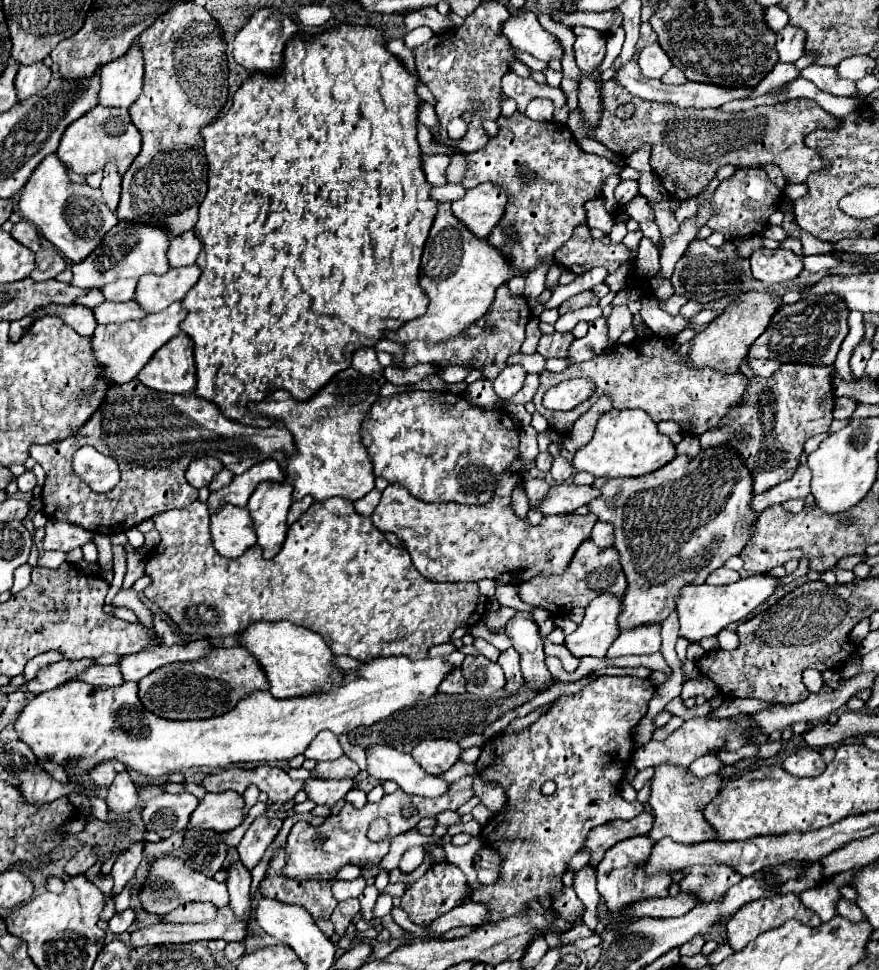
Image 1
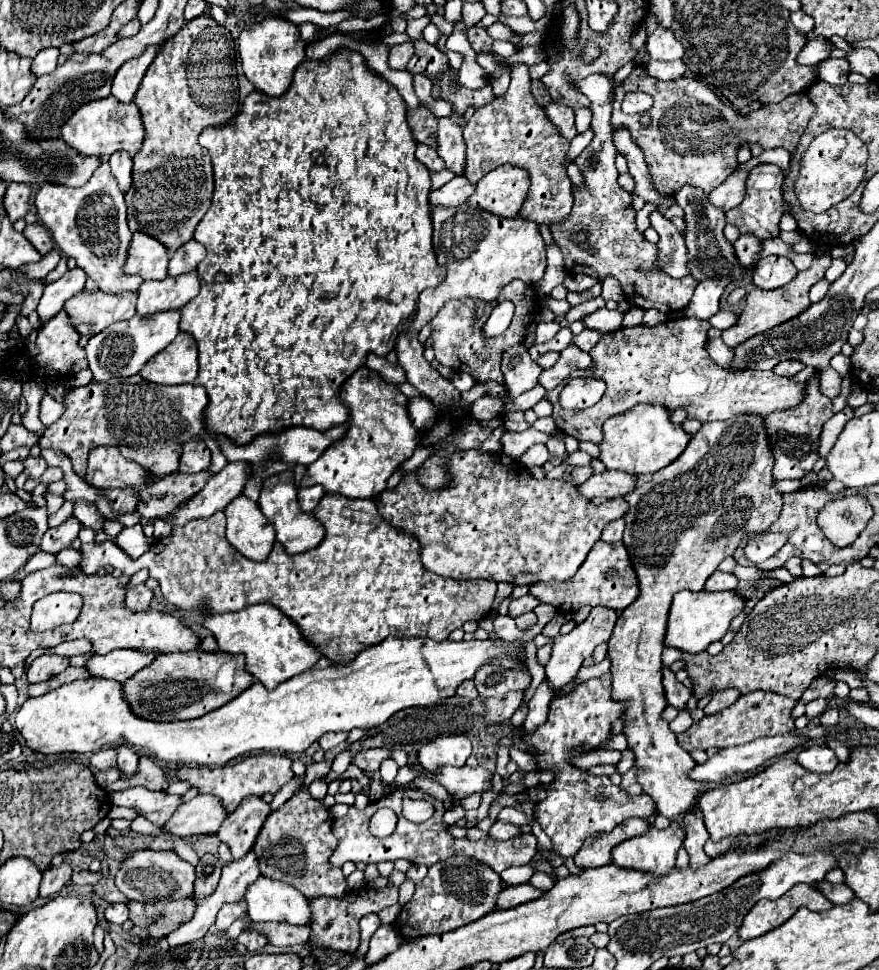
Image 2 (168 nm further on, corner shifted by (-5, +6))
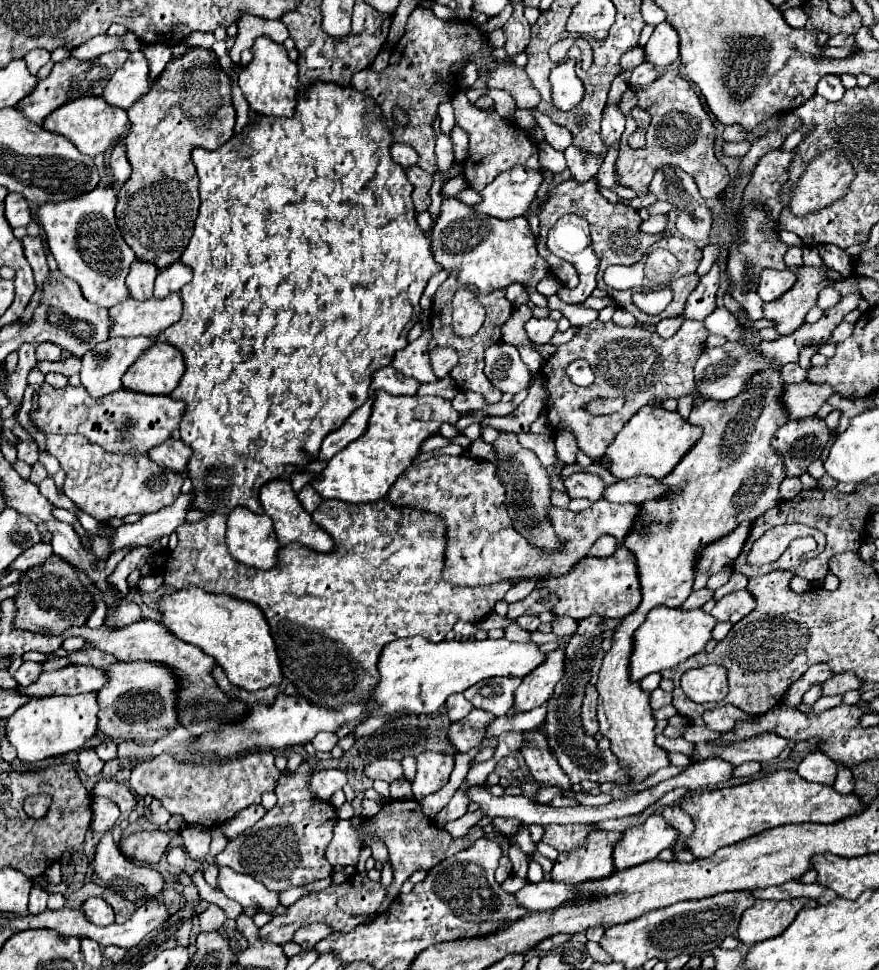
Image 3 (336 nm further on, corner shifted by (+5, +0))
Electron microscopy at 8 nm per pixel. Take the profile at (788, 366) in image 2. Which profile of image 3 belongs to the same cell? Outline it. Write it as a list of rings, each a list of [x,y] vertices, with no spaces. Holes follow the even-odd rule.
[[[785,364],[781,368],[781,378],[787,382],[787,384],[795,384],[795,382],[803,382],[807,380],[807,370],[801,368],[799,364]]]

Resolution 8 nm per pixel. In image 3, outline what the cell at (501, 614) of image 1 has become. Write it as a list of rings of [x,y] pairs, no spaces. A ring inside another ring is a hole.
[[[535,588],[527,598],[509,604],[509,618],[519,618],[521,614],[541,614],[547,612],[555,606],[557,596],[553,592],[549,592],[547,588]]]

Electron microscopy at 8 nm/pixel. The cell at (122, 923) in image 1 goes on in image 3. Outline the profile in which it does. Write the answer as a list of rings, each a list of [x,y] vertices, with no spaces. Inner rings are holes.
[[[87,898],[83,904],[83,912],[97,926],[109,926],[115,922],[113,908],[103,898]]]

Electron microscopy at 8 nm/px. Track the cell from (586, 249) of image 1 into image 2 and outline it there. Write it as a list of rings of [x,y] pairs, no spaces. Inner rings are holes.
[[[591,74],[585,80],[573,82],[573,85],[591,100],[591,104],[589,104],[589,110],[593,112],[591,130],[595,136],[593,136],[591,144],[575,158],[577,166],[583,172],[585,188],[573,190],[575,204],[569,214],[569,220],[565,224],[551,226],[555,244],[563,252],[565,268],[571,274],[587,274],[597,280],[601,280],[605,276],[617,278],[623,286],[627,300],[633,306],[639,306],[643,310],[655,308],[663,314],[679,312],[689,304],[697,282],[689,276],[674,279],[655,268],[657,246],[647,242],[645,236],[637,232],[635,210],[629,208],[631,194],[625,192],[623,188],[619,188],[619,184],[617,184],[619,172],[615,166],[615,156],[619,152],[613,146],[613,126],[609,122],[611,120],[611,102],[613,102],[613,76]],[[577,234],[585,234],[587,244],[595,252],[589,252],[589,250],[583,250],[581,246],[577,246],[577,242],[573,240],[573,236],[577,236]]]

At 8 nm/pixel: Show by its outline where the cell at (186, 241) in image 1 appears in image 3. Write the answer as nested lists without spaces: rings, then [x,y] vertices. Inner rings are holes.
[[[175,262],[169,268],[161,270],[155,280],[155,298],[165,298],[173,292],[179,292],[191,280],[191,276],[191,268],[183,266],[181,262]]]

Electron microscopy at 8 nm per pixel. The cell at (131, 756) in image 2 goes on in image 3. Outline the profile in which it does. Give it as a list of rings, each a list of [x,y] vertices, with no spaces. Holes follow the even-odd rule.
[[[103,740],[95,750],[97,750],[97,754],[99,754],[105,762],[117,758],[117,744],[115,744],[113,740]]]

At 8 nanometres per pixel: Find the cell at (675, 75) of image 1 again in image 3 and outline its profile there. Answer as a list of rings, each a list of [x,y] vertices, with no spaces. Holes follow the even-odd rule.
[[[645,62],[645,64],[639,64],[639,66],[633,70],[629,84],[631,84],[631,86],[647,86],[647,84],[651,84],[655,78],[657,78],[655,66],[649,64],[649,62]]]

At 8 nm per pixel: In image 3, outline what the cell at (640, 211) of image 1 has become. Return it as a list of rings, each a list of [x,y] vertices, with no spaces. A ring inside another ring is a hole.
[[[663,238],[659,242],[655,242],[651,248],[667,248],[669,252],[675,254],[675,258],[679,260],[679,270],[675,272],[673,278],[681,278],[687,274],[693,274],[703,258],[703,250],[697,248],[691,240],[681,240],[681,238]]]

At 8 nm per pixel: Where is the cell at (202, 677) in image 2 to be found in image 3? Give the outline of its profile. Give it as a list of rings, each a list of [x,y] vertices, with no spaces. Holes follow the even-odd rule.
[[[115,662],[101,670],[107,674],[107,684],[97,692],[97,728],[103,736],[115,740],[157,742],[175,730],[175,698],[179,684],[169,668],[153,662]]]

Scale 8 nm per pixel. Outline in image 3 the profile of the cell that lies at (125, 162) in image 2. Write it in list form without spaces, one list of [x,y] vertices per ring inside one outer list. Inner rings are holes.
[[[123,144],[113,148],[113,154],[111,154],[111,170],[113,170],[113,176],[117,178],[117,188],[121,188],[125,184],[125,180],[129,178],[129,174],[131,174],[131,164],[129,164],[129,160],[125,156]]]

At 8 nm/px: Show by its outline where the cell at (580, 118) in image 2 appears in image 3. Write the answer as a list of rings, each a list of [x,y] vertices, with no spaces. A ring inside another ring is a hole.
[[[569,146],[565,150],[565,160],[567,160],[567,168],[571,170],[573,174],[573,180],[577,180],[577,184],[583,184],[591,178],[597,176],[597,170],[601,166],[603,160],[599,158],[593,158],[593,156],[585,156],[579,148],[575,146]]]

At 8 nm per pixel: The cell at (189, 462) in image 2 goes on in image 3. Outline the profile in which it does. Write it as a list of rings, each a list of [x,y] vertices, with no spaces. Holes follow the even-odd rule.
[[[165,440],[163,444],[157,444],[147,452],[147,456],[157,462],[163,468],[171,468],[175,472],[183,472],[187,466],[187,460],[191,456],[191,448],[183,444],[183,440]]]

